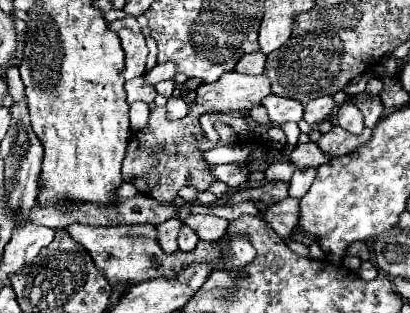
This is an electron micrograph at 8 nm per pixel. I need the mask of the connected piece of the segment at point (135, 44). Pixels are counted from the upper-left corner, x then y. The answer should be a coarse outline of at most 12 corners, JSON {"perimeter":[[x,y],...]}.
{"perimeter":[[134,16],[110,24],[126,52],[124,80],[146,72],[148,46]]}

